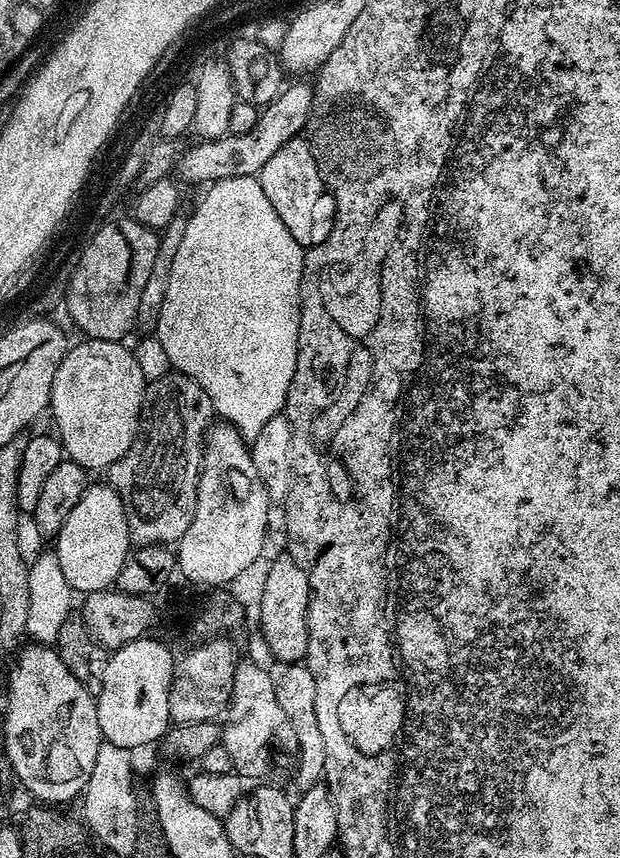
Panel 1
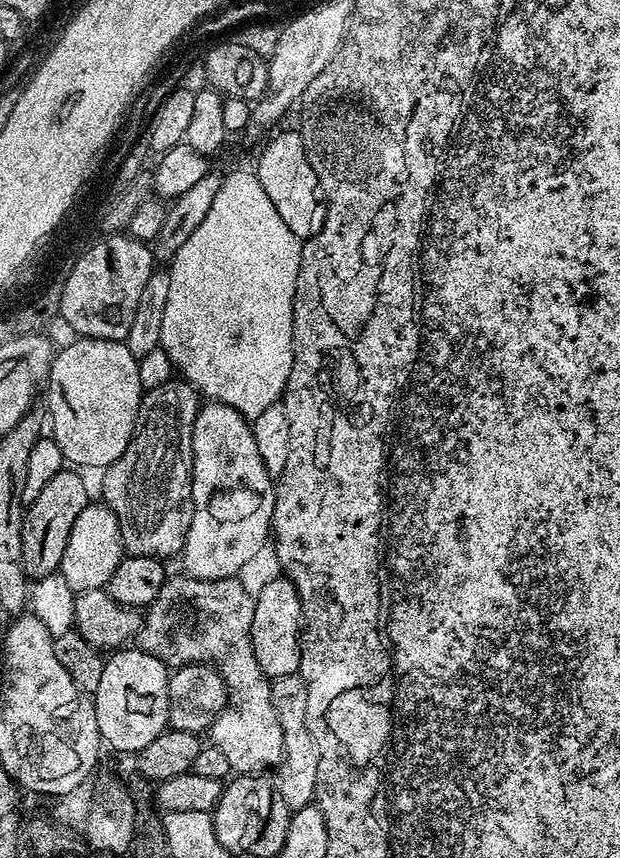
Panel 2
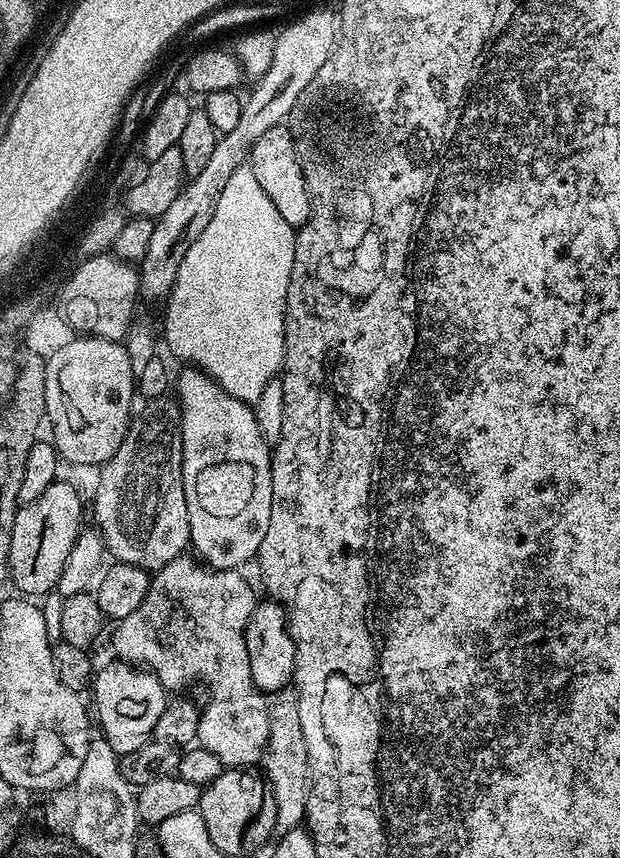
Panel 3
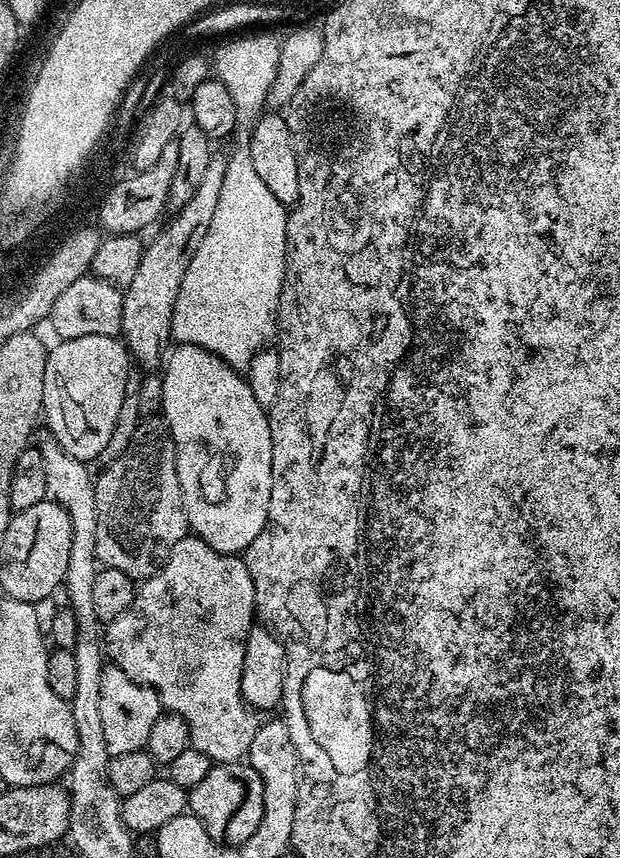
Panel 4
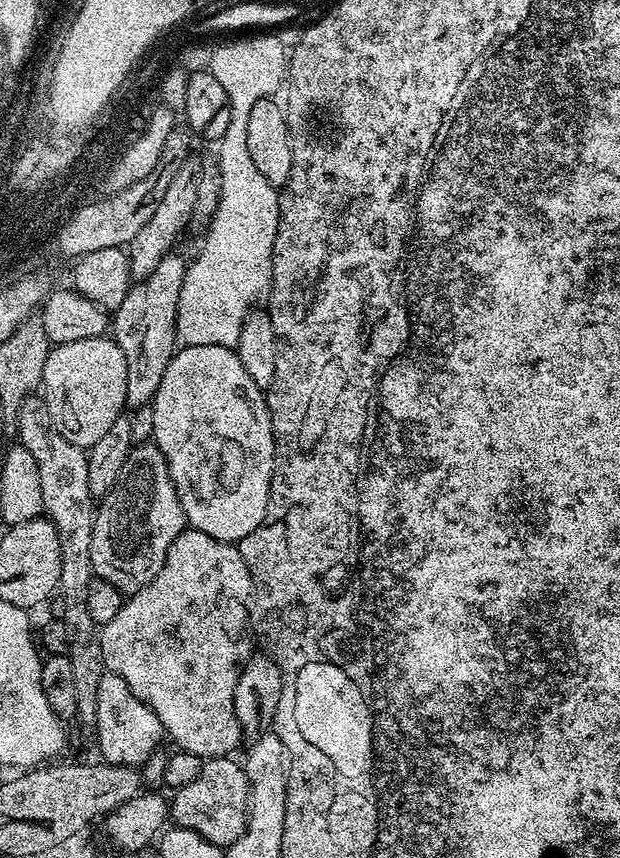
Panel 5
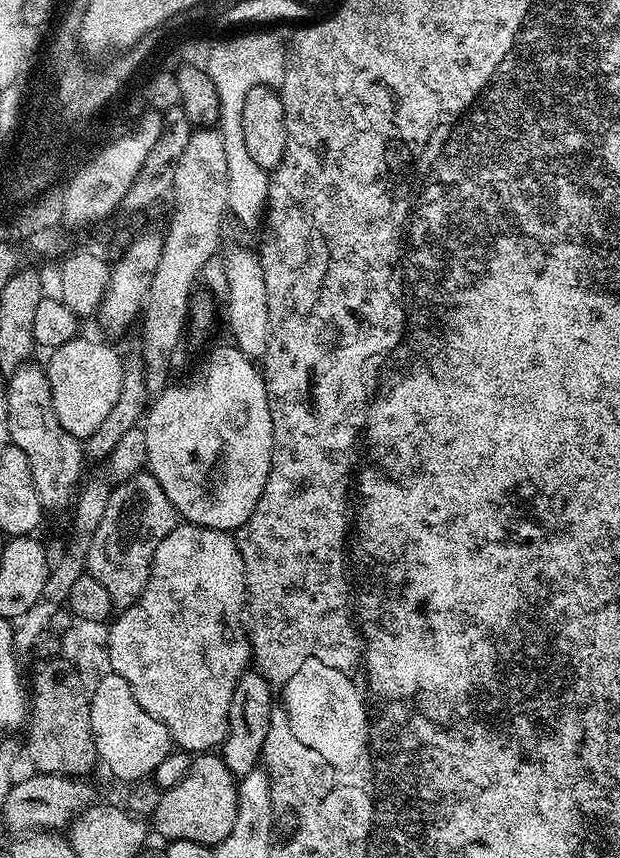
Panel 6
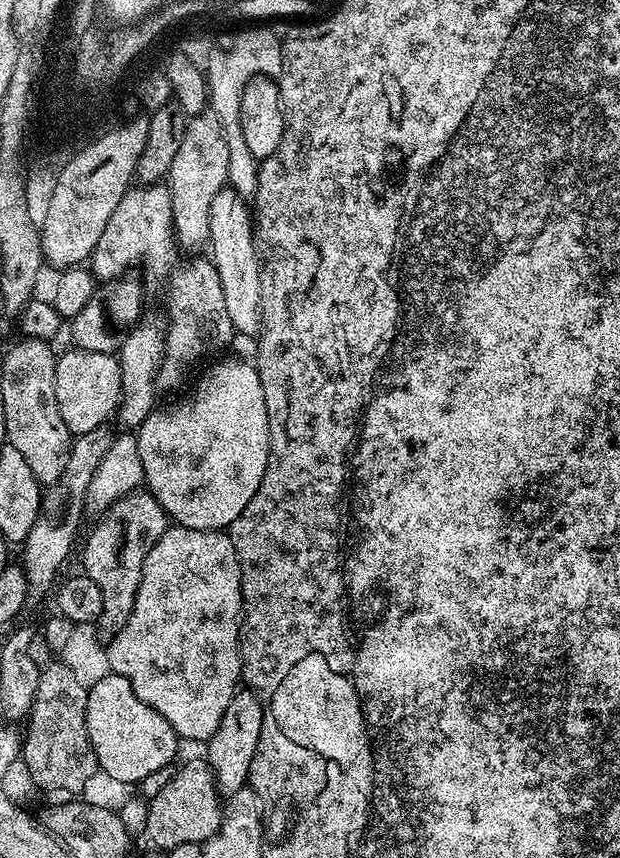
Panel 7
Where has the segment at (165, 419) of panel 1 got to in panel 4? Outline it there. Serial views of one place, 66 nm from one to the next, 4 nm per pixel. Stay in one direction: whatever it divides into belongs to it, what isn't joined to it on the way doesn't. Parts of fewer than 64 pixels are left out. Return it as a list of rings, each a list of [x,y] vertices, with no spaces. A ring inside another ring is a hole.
[[[156,418],[141,423],[126,450],[106,468],[94,480],[98,510],[97,561],[134,582],[149,580],[163,566],[166,558],[170,558],[170,550],[174,550],[174,546],[178,546],[178,542],[190,532],[186,510],[182,506],[182,490],[178,486],[174,444],[168,436],[167,427]]]

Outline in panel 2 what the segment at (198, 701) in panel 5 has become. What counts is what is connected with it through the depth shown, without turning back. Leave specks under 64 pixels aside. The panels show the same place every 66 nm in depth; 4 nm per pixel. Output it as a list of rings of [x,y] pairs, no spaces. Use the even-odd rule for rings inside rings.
[[[187,574],[179,575],[169,575],[158,590],[154,602],[148,605],[135,633],[135,643],[141,650],[154,654],[154,658],[173,669],[181,668],[183,664],[212,665],[224,680],[228,700],[210,729],[211,747],[222,750],[233,773],[241,776],[267,773],[267,768],[275,769],[284,759],[284,731],[274,710],[270,678],[258,666],[258,658],[254,658],[254,646],[250,638],[256,605],[253,593],[248,593],[239,584],[239,579],[230,576],[221,580],[199,580]]]

